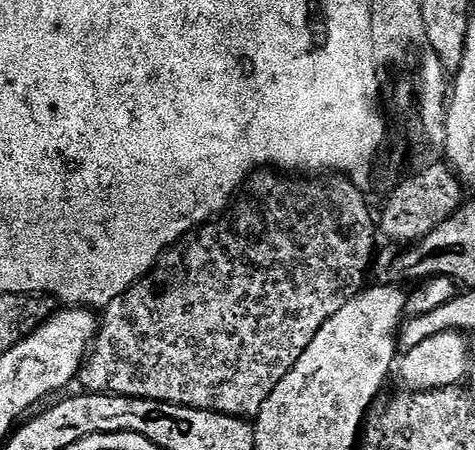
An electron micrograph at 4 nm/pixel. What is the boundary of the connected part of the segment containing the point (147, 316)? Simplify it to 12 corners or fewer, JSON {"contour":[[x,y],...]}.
{"contour":[[259,170],[105,307],[77,385],[253,419],[375,261]]}

